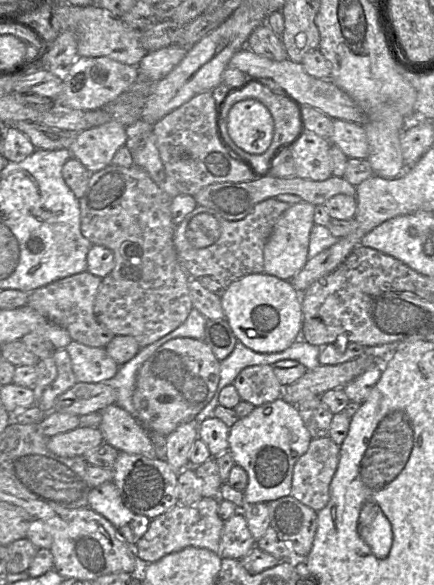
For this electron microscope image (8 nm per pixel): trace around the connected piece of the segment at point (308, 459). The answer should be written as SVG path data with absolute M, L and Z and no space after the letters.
M330 437L313 438L307 451L296 461L291 496L316 512L330 498L330 483L339 462L340 448Z

